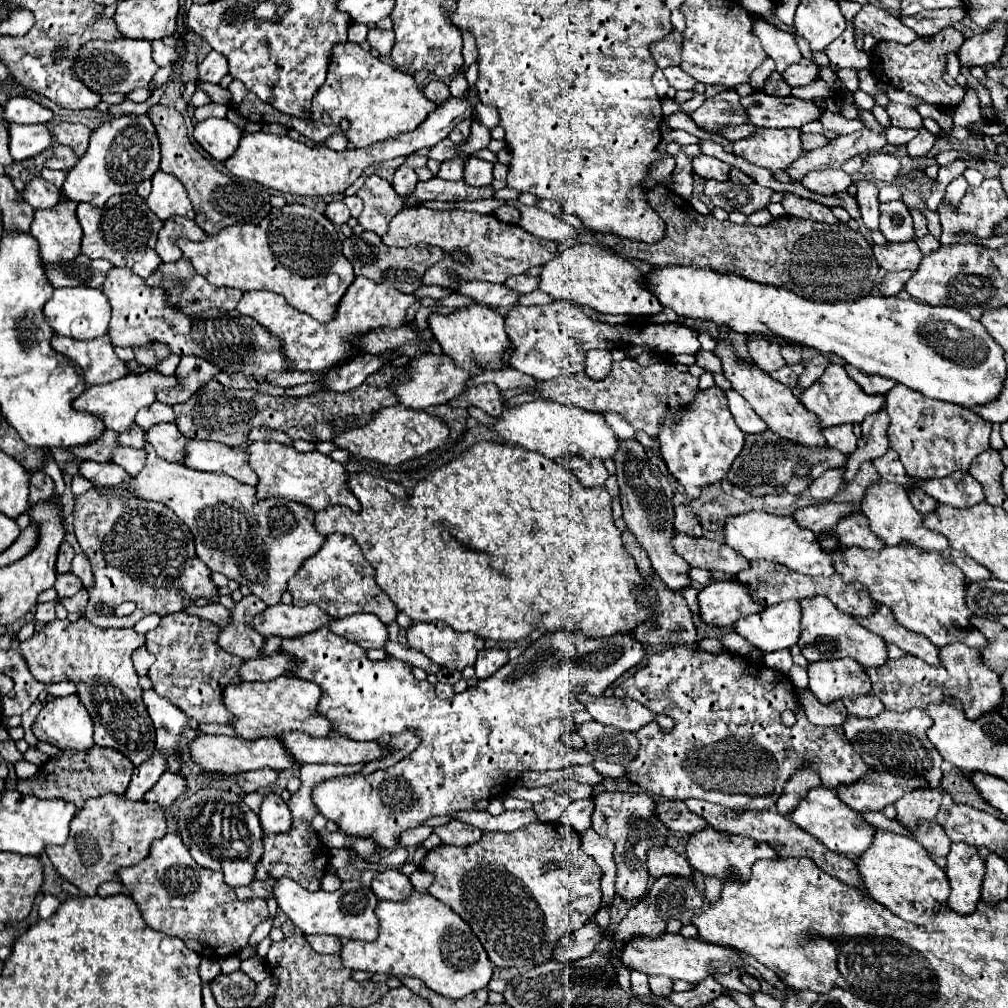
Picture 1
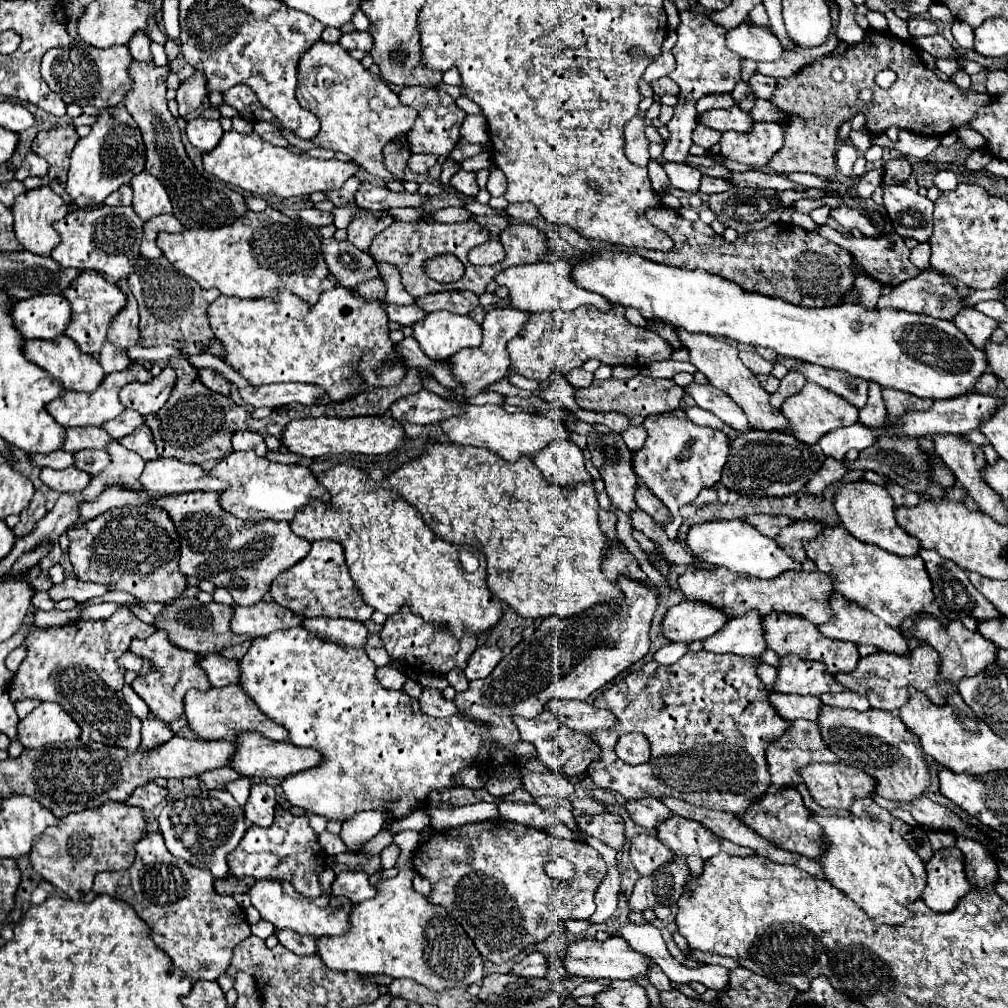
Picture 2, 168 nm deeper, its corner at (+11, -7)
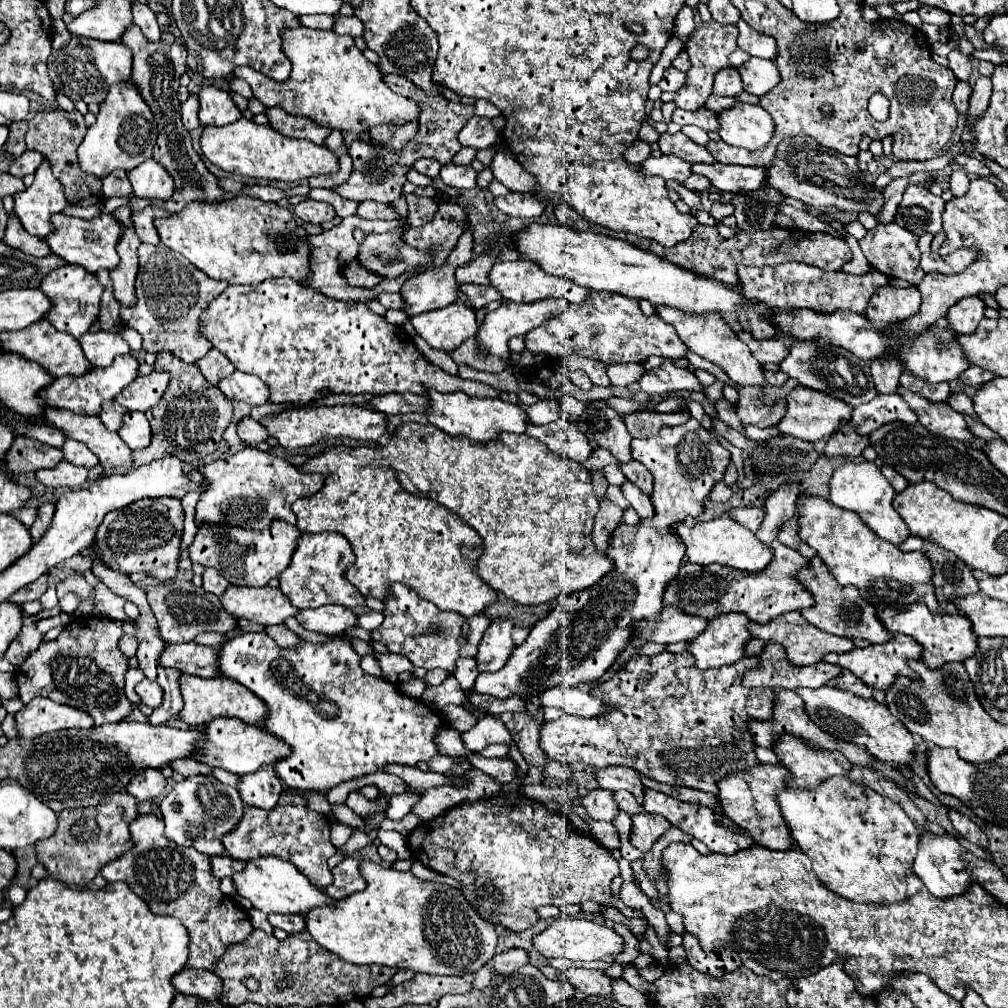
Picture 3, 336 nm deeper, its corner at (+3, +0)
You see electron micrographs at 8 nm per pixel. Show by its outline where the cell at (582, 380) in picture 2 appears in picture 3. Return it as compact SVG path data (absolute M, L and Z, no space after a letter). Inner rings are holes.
M574 370L574 372L570 374L570 380L572 380L574 386L578 386L578 388L582 388L582 390L590 390L590 388L592 388L592 380L588 378L588 374L586 374L584 370Z

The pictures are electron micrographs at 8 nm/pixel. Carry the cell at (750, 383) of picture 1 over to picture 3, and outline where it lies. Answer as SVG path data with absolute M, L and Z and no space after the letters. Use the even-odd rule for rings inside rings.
M656 306L656 314L664 322L668 322L676 328L680 340L688 346L688 350L692 350L694 354L720 366L736 386L750 386L750 384L752 386L768 386L768 382L764 382L764 370L762 370L760 362L752 356L748 346L740 338L736 338L736 334L730 330L730 326L724 322L724 318L720 314L692 316L678 308L672 308L672 306Z

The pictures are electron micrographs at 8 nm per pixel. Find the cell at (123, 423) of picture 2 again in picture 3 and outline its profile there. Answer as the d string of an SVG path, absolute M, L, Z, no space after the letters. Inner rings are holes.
M106 402L102 406L102 412L100 412L100 420L102 424L108 428L108 430L120 430L122 426L122 418L128 410L124 410L124 406L120 406L118 402Z

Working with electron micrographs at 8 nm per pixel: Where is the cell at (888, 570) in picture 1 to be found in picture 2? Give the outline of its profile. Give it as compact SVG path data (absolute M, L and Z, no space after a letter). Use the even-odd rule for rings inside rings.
M842 525L826 527L816 539L804 541L802 545L808 559L816 561L818 571L826 573L832 579L834 591L840 591L850 601L864 605L870 613L894 629L900 629L906 619L912 619L912 613L920 613L934 599L924 561L920 561L916 555L900 557L876 545L862 543L852 537Z

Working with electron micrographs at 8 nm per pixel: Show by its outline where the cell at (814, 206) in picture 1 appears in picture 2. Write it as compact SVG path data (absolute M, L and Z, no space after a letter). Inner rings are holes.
M822 225L818 233L822 237L828 237L828 241L836 241L840 247L844 247L846 251L850 251L856 263L866 271L866 275L872 277L872 279L876 279L882 285L892 285L894 287L894 285L900 285L900 283L904 283L904 281L908 281L908 279L912 279L912 277L916 277L920 273L920 269L914 267L910 263L910 259L908 259L910 257L910 249L906 247L904 239L900 239L896 233L892 233L892 235L880 235L880 237L856 238L852 237L852 235L846 237L846 235L842 235L842 233L826 227L826 225Z

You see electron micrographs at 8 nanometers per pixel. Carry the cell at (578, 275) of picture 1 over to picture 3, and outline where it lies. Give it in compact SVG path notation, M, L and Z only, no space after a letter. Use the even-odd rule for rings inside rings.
M514 260L514 262L498 262L492 270L490 270L490 280L492 286L502 294L502 298L516 302L516 304L528 304L528 302L538 302L538 300L546 300L546 298L566 298L568 302L580 304L586 302L590 298L590 290L576 286L570 280L564 280L560 276L550 276L544 274L544 270L540 270L536 266L536 262L528 262L528 260Z

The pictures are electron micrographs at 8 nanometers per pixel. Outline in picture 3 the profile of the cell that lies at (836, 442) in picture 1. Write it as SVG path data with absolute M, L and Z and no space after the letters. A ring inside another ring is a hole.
M878 394L872 402L858 406L852 414L852 428L856 428L858 434L870 436L870 432L878 430L880 426L888 422L906 422L914 424L916 416L912 414L912 408L900 398L900 394Z

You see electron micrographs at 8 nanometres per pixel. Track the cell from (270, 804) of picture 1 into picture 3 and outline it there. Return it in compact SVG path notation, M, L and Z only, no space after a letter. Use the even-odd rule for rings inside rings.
M262 766L258 772L240 776L238 792L246 806L260 806L262 810L272 810L282 794L282 784L280 778L276 778L274 766Z

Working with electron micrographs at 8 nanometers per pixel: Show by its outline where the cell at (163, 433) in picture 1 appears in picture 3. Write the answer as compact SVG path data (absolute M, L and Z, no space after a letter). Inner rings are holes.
M126 412L124 424L118 430L120 438L130 446L130 450L142 450L152 440L152 430L144 414L140 412Z

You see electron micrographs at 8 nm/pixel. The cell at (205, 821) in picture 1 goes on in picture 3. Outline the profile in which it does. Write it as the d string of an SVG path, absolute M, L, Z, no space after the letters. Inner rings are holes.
M198 776L198 778L188 778L188 782L194 784L178 784L182 786L178 792L170 792L162 804L162 816L166 822L166 834L168 838L172 838L174 842L184 846L184 826L204 826L204 832L200 836L194 836L190 846L194 846L196 850L200 850L206 856L224 856L224 844L222 844L222 836L232 832L236 828L236 824L240 822L242 814L244 814L244 802L238 794L236 788L226 786L222 782L218 782L214 776ZM192 786L192 788L188 788Z

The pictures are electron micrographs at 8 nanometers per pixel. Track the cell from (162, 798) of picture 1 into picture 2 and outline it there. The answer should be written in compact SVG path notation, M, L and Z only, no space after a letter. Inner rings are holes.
M148 783L148 785L142 785L142 787L136 787L132 791L132 795L126 799L126 805L136 805L140 809L154 809L160 801L164 801L164 797L168 795L166 789L158 787L156 783Z

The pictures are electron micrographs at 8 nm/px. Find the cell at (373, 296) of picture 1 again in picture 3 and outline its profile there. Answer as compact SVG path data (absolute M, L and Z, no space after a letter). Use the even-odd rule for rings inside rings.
M268 278L262 284L258 284L256 288L252 286L228 286L218 298L214 298L208 308L204 310L204 314L200 316L200 332L214 344L214 348L218 348L240 372L246 374L256 374L260 380L264 380L270 386L270 402L294 402L296 406L306 406L310 400L318 398L318 390L320 388L330 388L336 394L388 394L388 392L416 392L416 394L426 394L428 390L438 390L438 392L466 392L470 396L478 396L478 398L500 398L500 392L488 384L476 382L476 380L464 380L460 376L450 376L448 372L444 372L442 368L430 364L416 348L414 340L408 338L408 334L400 328L394 326L390 322L386 322L384 316L374 314L364 302L342 302L342 300L334 300L334 298L324 298L324 294L316 294L316 290L304 290L300 286L300 282L292 280L292 278Z

